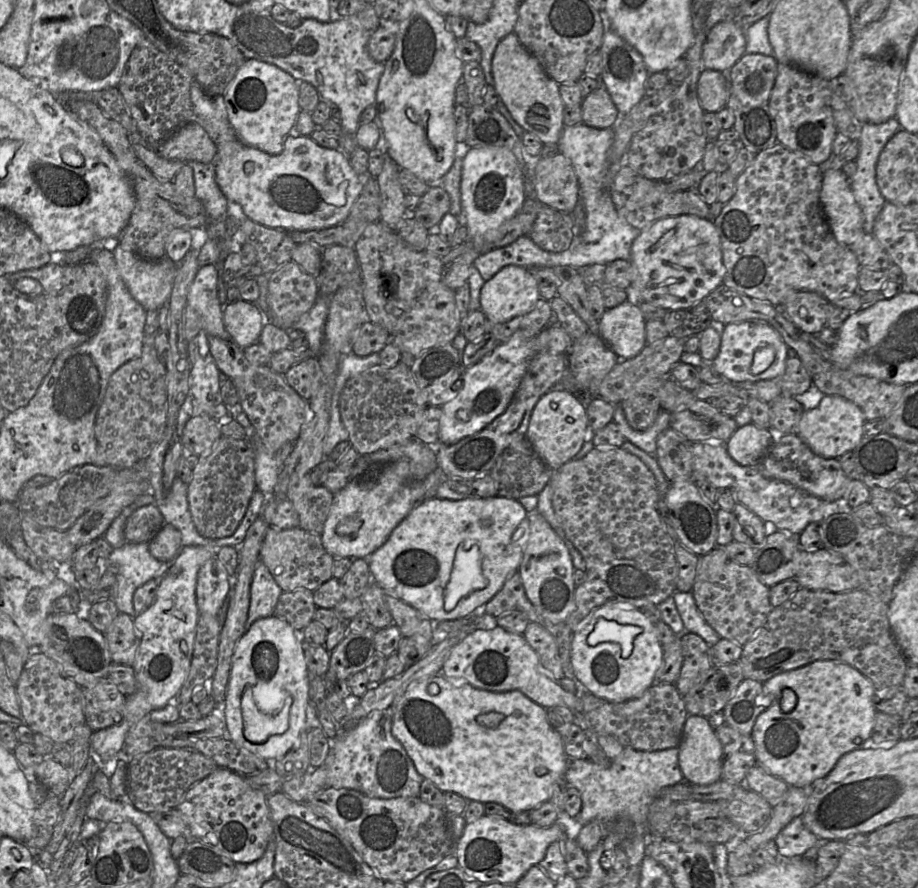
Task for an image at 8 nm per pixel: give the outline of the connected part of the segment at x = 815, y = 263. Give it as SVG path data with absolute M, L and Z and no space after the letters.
M776 143L774 146L761 150L756 154L752 163L736 177L733 197L724 205L721 213L713 220L721 240L722 259L725 267L724 285L752 299L768 302L774 306L782 305L784 300L795 291L815 292L828 300L828 302L860 292L858 291L858 275L861 266L850 248L836 240L823 213L820 202L822 180L823 171L820 166L814 164L802 153L793 152L780 143Z

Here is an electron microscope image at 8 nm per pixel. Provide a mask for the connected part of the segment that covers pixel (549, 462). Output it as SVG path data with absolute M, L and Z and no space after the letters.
M552 389L539 399L530 417L526 439L548 468L556 470L571 461L587 438L589 438L587 407L576 393Z

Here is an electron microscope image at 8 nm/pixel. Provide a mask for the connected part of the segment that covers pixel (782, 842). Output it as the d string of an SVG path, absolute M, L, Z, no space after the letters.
M801 817L793 818L774 838L780 858L801 857L818 837L809 831Z

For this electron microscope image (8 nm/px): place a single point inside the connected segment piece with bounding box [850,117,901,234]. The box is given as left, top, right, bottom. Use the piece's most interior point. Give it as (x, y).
(872, 138)

